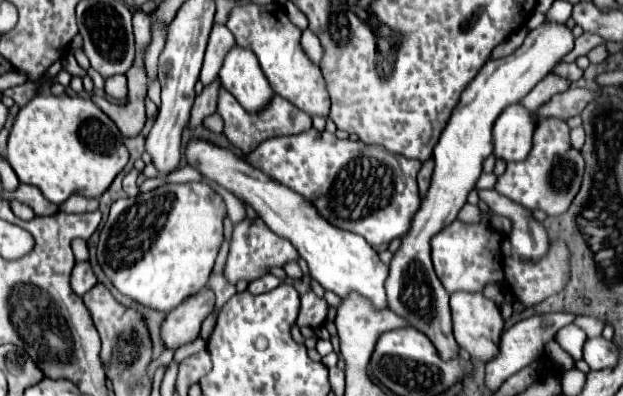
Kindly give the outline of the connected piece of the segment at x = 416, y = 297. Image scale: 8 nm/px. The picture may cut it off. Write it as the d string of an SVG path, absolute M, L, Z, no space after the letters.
M545 20L535 30L529 30L525 42L515 52L505 58L489 60L467 84L435 146L435 170L431 176L431 186L421 202L421 208L411 218L411 228L401 238L399 250L393 254L393 260L389 264L389 276L385 280L385 292L389 308L395 314L405 316L413 324L413 328L427 334L429 340L433 340L441 358L445 360L457 358L461 354L461 348L457 346L451 330L449 294L439 282L431 264L431 238L457 218L459 210L467 202L469 190L475 188L475 182L481 176L481 164L493 152L491 128L501 110L529 94L533 86L541 82L553 70L553 66L557 66L561 58L571 50L573 34L567 24Z

